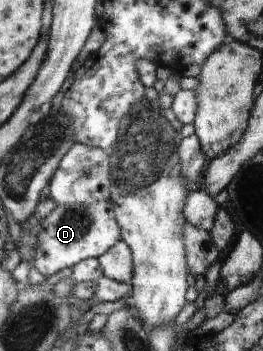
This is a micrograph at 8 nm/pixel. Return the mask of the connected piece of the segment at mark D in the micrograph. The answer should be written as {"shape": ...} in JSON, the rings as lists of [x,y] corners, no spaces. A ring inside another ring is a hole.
{"shape":[[[107,200],[87,205],[56,205],[41,222],[39,243],[32,265],[42,276],[50,277],[63,268],[70,268],[87,258],[98,258],[110,250],[121,239],[121,228],[117,223],[112,203]]]}

